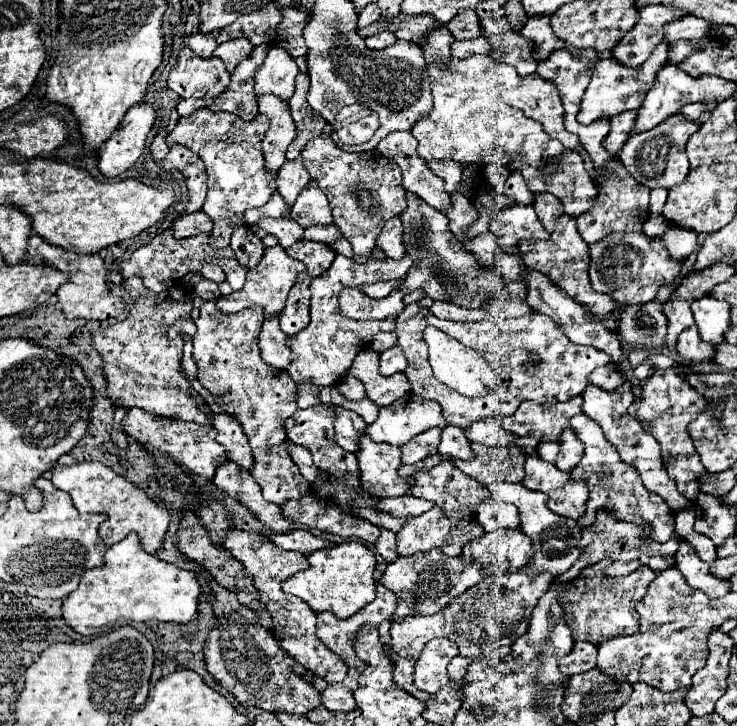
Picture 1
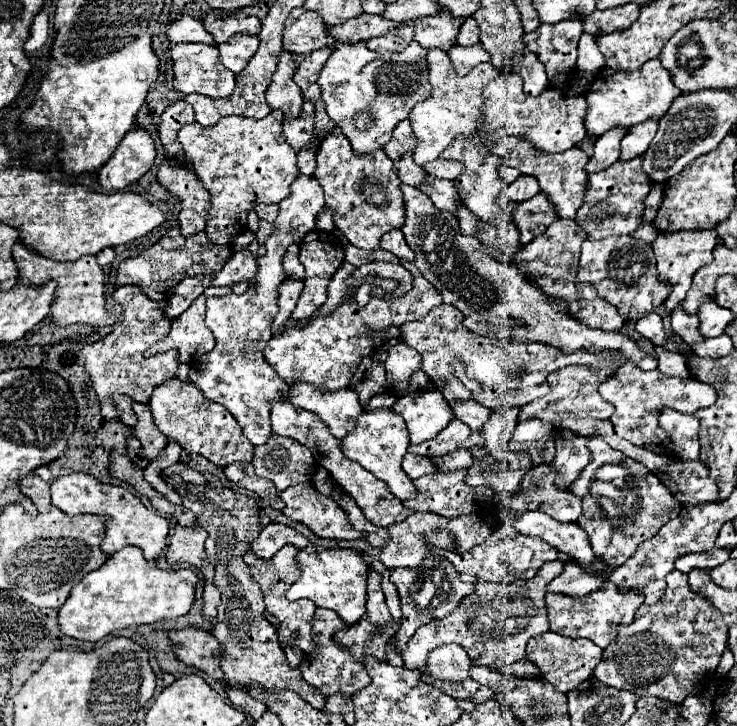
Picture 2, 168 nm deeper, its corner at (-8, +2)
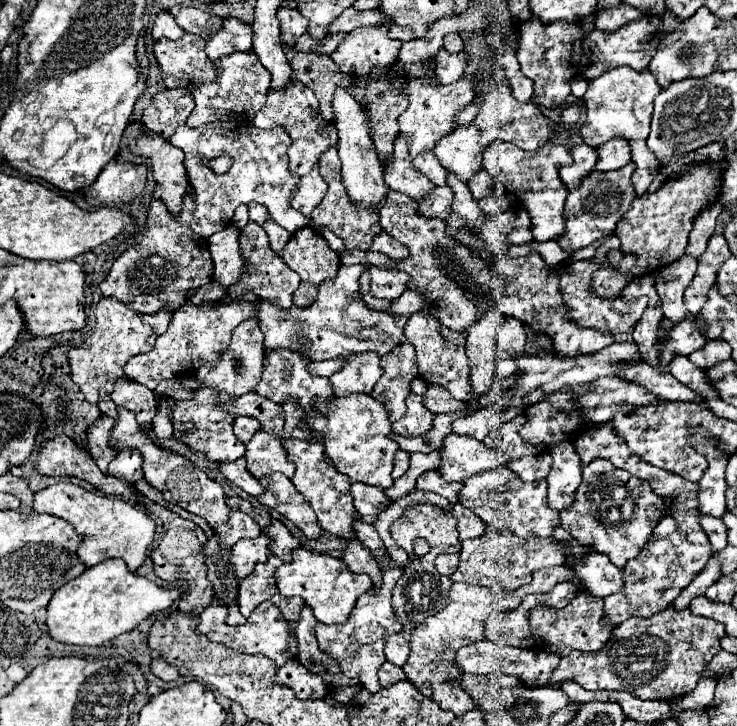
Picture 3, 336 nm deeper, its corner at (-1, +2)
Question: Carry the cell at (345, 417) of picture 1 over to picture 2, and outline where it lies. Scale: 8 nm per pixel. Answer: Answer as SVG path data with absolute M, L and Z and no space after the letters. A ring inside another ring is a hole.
M297 384L289 390L289 402L303 410L315 412L339 440L355 428L357 418L363 414L357 394L349 388L323 392L311 384Z

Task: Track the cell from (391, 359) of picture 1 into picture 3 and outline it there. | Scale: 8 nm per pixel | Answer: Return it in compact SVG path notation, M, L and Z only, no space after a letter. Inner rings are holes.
M404 342L380 358L382 376L372 390L372 398L384 404L390 422L396 422L406 412L404 400L410 394L410 382L418 376L416 354L410 342Z

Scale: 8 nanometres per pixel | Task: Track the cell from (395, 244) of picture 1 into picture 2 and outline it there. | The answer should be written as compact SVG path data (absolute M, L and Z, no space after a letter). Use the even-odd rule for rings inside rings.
M401 230L387 232L387 236L383 236L383 240L381 240L381 248L393 252L401 260L409 260L409 262L415 260L415 252L411 252L411 248L407 246Z

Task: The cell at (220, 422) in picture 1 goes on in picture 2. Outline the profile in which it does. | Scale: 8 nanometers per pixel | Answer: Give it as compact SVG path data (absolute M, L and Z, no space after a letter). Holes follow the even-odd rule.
M169 380L155 388L151 396L151 414L155 416L155 426L169 438L175 440L183 450L195 452L211 460L213 464L225 468L233 462L251 462L253 460L253 444L245 440L237 420L223 408L223 404L215 404L207 400L199 388L191 382Z

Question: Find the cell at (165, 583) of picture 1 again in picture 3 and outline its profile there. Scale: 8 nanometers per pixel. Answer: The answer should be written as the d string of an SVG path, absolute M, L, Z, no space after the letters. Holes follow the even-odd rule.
M120 558L104 560L86 568L78 578L58 588L48 604L46 626L54 640L76 646L102 646L104 642L134 630L142 620L160 610L168 610L180 596L178 590L166 590L154 582L130 572Z

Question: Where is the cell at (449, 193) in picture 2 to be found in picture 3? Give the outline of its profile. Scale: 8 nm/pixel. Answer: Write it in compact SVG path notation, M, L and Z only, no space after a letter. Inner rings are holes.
M404 134L396 136L394 150L386 158L386 182L390 190L402 192L410 198L424 198L434 188L434 184L412 166L408 156L408 136Z

